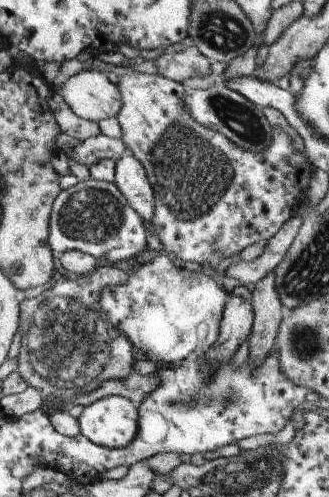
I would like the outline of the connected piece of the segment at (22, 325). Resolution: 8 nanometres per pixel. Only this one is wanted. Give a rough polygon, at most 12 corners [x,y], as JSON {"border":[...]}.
{"border":[[108,264],[22,297],[16,372],[63,400],[133,371]]}

